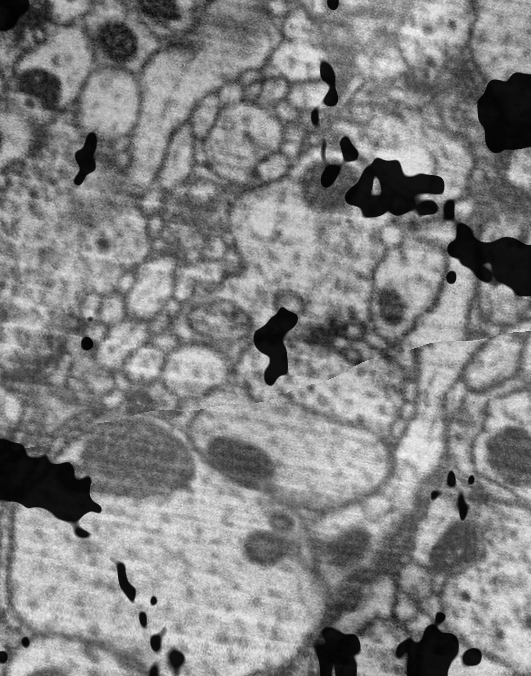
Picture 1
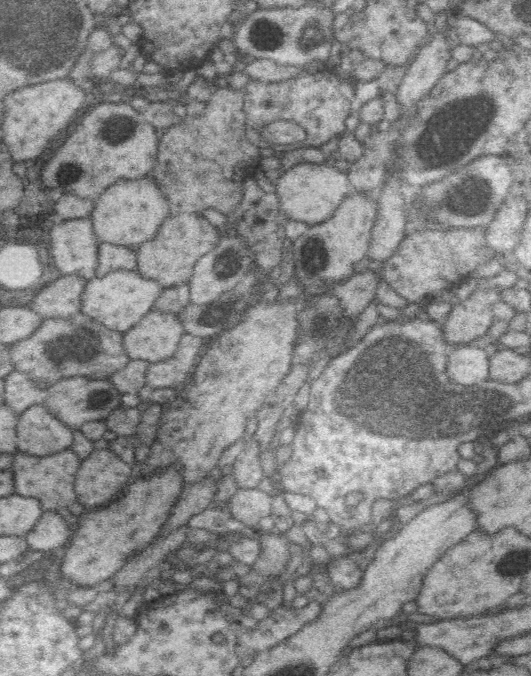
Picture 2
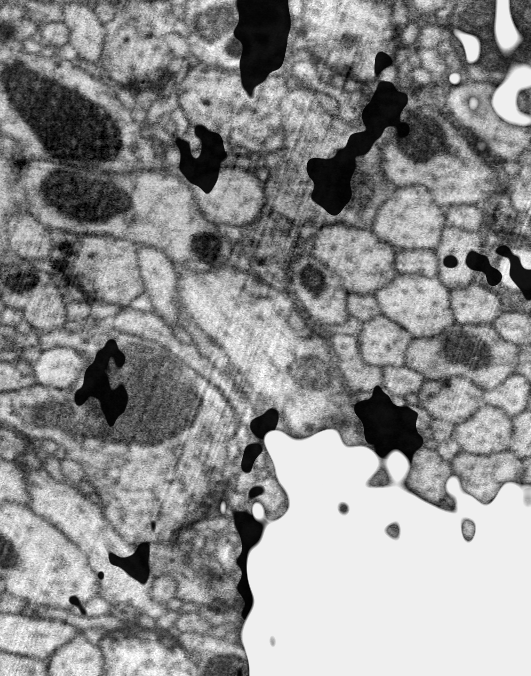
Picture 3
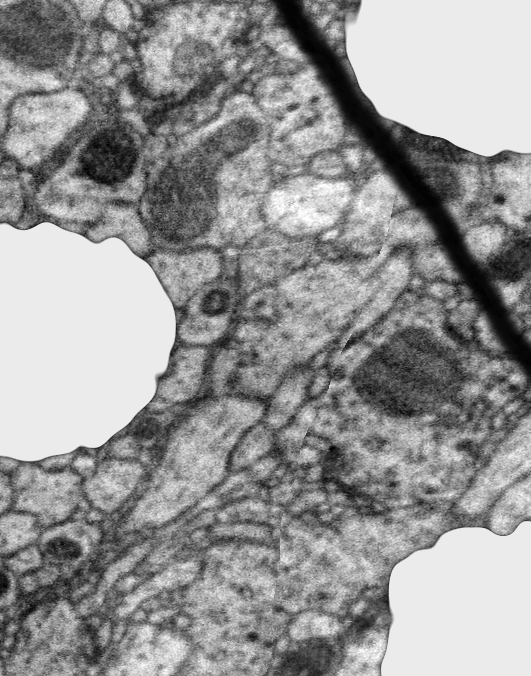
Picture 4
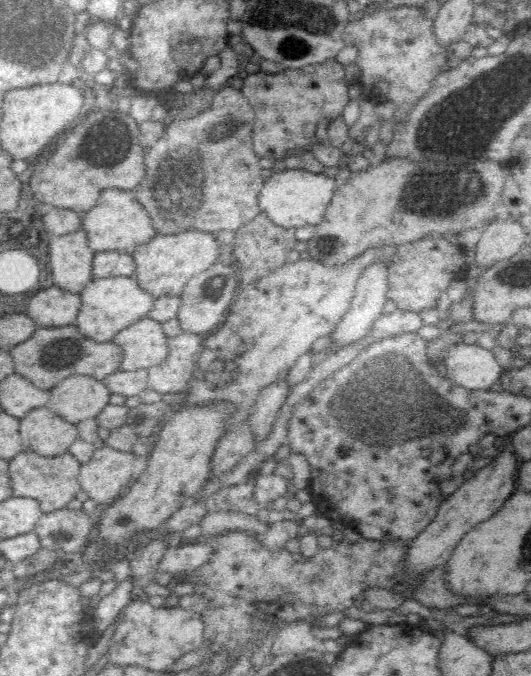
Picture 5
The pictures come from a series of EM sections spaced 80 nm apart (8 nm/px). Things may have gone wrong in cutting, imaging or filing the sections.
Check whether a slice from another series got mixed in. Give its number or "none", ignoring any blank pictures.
1

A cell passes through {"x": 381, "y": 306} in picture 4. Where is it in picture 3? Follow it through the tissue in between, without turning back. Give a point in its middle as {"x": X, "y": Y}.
{"x": 159, "y": 275}

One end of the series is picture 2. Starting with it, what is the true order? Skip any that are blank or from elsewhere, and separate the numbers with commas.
2, 3, 5, 4

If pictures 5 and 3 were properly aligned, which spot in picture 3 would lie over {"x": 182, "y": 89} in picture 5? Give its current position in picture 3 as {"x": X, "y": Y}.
{"x": 348, "y": 89}

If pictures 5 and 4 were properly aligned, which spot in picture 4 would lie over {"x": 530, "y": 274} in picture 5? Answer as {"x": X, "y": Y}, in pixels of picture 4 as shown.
{"x": 511, "y": 273}

